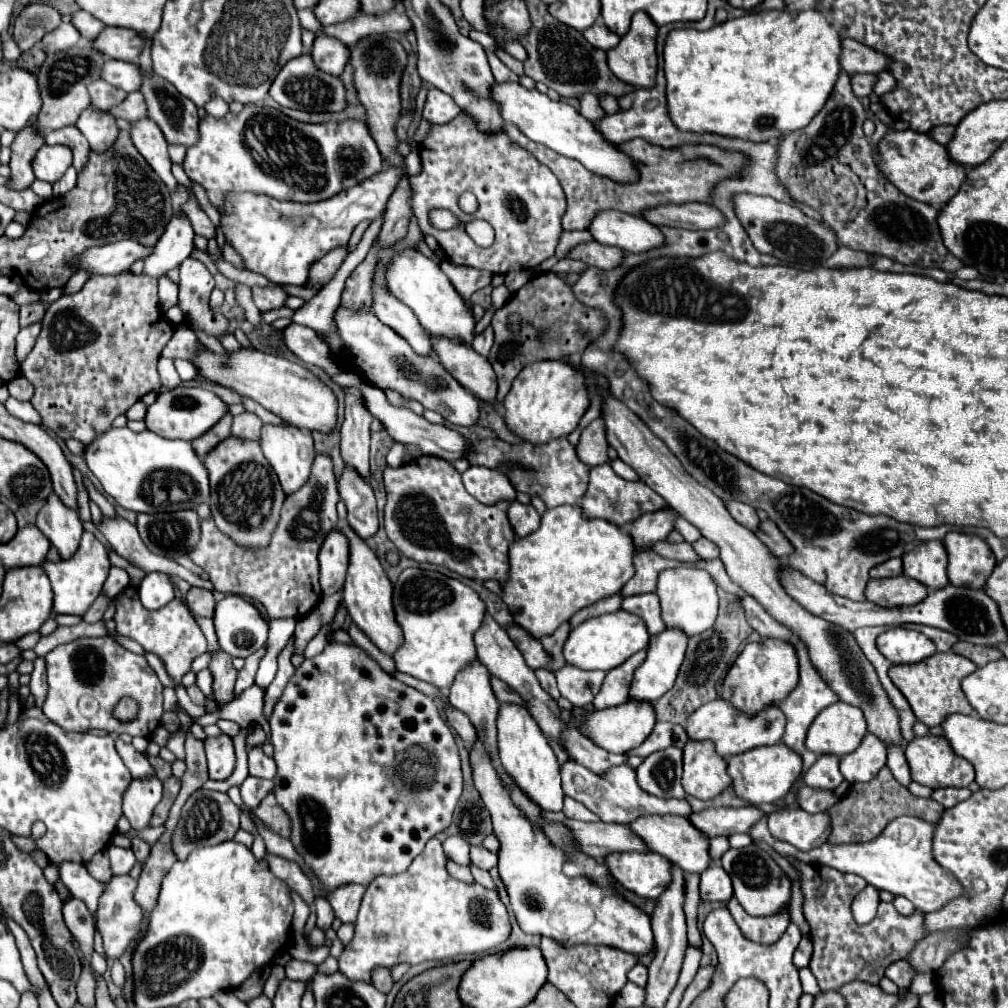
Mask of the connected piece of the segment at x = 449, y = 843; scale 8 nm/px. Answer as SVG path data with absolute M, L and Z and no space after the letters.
M450 836L450 838L446 838L446 842L444 842L444 852L446 852L446 856L452 860L452 862L458 862L458 864L468 864L468 850L466 848L470 848L470 844L468 842L464 842L462 838L458 838L458 836Z

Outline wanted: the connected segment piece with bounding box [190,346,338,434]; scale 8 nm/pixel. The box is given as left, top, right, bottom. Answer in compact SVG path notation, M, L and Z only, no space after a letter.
M206 346L196 350L190 362L196 366L198 374L204 376L206 380L230 388L240 396L252 398L254 402L262 404L266 410L274 412L276 416L284 418L286 422L290 422L300 430L318 430L328 434L336 426L336 410L338 410L336 396L324 382L320 382L310 370L302 368L300 364L288 362L280 356L272 356L260 350L240 348L236 352L216 354Z

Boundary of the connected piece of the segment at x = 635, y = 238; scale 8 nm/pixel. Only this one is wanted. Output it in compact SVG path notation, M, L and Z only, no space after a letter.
M618 210L596 212L588 232L602 244L618 246L630 252L646 252L664 244L662 232L640 216Z

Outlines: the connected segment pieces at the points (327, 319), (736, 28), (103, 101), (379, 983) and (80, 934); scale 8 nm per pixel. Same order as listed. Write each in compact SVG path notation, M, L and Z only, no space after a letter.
M384 214L368 226L368 230L364 232L364 236L362 236L362 240L360 240L358 248L346 256L346 262L342 262L342 266L338 268L336 276L334 276L328 284L324 284L324 286L322 286L322 290L320 290L316 296L312 296L312 298L302 306L302 308L298 308L298 310L294 312L294 316L292 316L292 322L298 322L298 324L304 324L304 326L310 326L310 328L312 328L312 330L316 330L316 332L324 332L324 334L330 338L330 348L332 348L332 352L334 352L334 354L338 354L338 358L343 361L345 370L348 372L354 372L355 370L352 368L351 364L348 364L348 362L343 360L344 346L342 344L342 340L338 338L338 332L336 332L334 312L336 312L336 308L340 306L340 296L342 296L342 288L344 288L346 278L348 278L348 276L350 276L350 272L352 272L352 270L354 270L354 268L356 268L356 266L366 258L366 254L370 252L372 242L378 238L378 232L380 232L380 228L382 228L382 222L384 222Z
M764 10L742 18L726 20L706 32L694 28L676 28L668 34L664 46L666 100L670 120L680 132L720 134L750 142L770 142L802 130L826 104L840 74L840 34L828 24L826 14L818 10L778 12Z
M94 80L94 84L90 84L90 100L96 108L108 110L108 108L120 104L124 98L126 98L126 92L106 84L104 80Z
M378 968L374 970L374 986L380 992L388 992L392 988L392 978L390 978L390 970L388 968Z
M72 898L72 900L68 900L68 902L64 904L62 914L64 914L64 922L66 922L66 926L70 928L70 932L74 934L74 938L80 942L80 948L82 948L82 952L84 952L84 956L86 956L86 960L93 971L91 967L91 956L92 946L94 946L94 926L92 926L92 916L90 916L86 904L84 904L82 900L78 900L78 898Z

